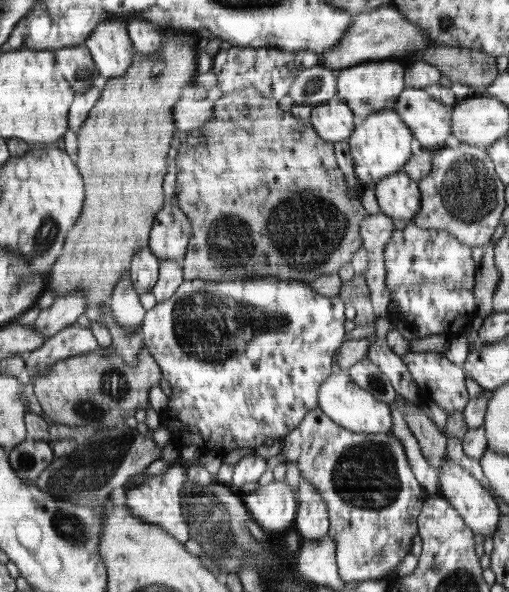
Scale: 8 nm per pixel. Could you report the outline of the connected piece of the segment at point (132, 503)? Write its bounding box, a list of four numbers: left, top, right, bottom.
[126,464,191,544]

